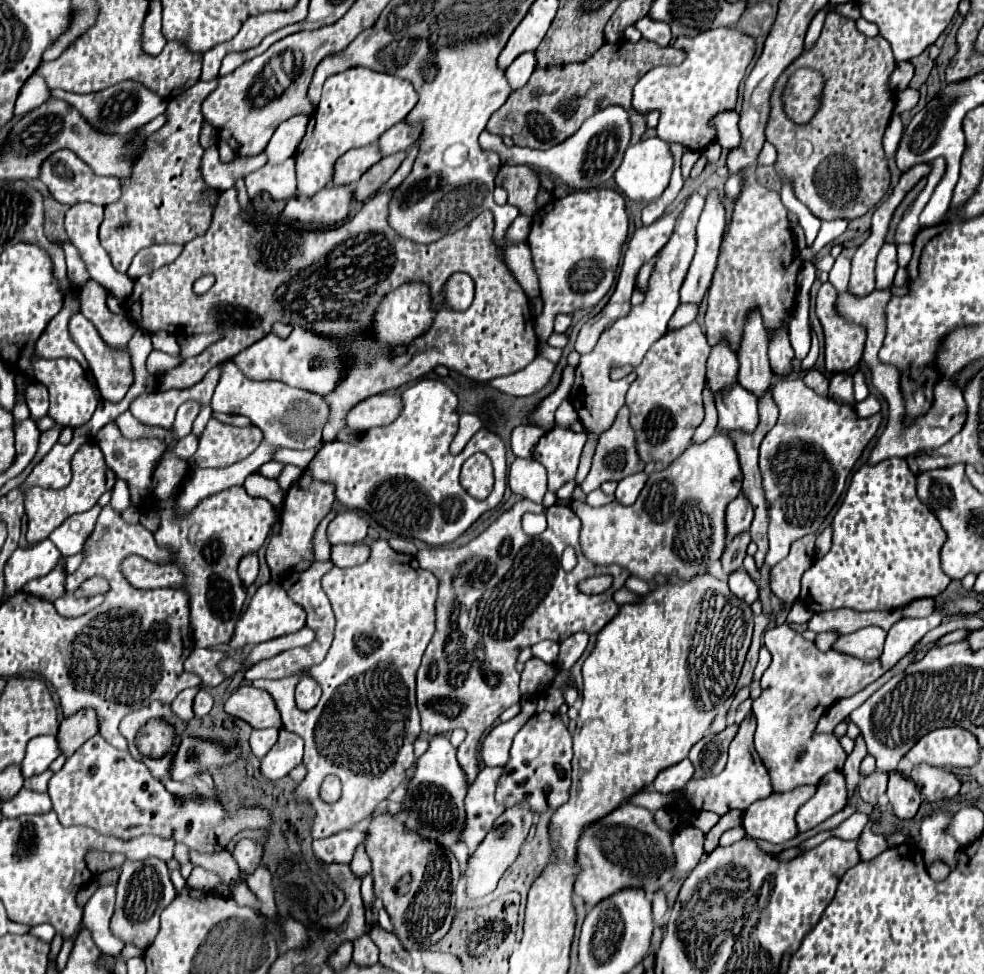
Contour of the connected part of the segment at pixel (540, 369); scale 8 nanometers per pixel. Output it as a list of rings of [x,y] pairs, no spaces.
[[[537,356],[529,366],[525,366],[523,370],[511,374],[511,376],[503,376],[503,378],[495,378],[491,382],[493,388],[505,392],[505,394],[513,394],[513,396],[527,396],[533,394],[535,390],[539,390],[549,376],[553,374],[555,364],[549,362],[547,358]]]

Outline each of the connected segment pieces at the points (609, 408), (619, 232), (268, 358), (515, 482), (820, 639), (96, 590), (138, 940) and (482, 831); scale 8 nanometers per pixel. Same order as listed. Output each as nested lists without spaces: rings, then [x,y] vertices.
[[[699,192],[691,194],[685,202],[685,208],[677,216],[677,226],[669,238],[669,242],[657,252],[655,266],[647,282],[645,300],[637,306],[631,306],[629,314],[621,320],[615,320],[609,328],[605,328],[597,340],[597,346],[589,354],[581,354],[579,364],[575,368],[575,384],[571,390],[571,404],[575,406],[579,420],[585,428],[587,436],[599,438],[609,426],[615,422],[617,412],[625,404],[625,392],[635,380],[635,372],[627,374],[625,378],[613,380],[611,370],[613,366],[633,366],[637,368],[647,354],[647,350],[667,332],[667,322],[673,316],[675,308],[679,306],[679,288],[687,274],[687,268],[691,264],[691,258],[695,254],[695,226],[699,220],[699,214],[703,210],[703,196]]]
[[[611,188],[571,192],[565,198],[555,198],[545,208],[543,220],[541,220],[541,210],[535,214],[531,224],[531,234],[529,234],[529,248],[533,254],[533,266],[539,278],[539,288],[545,300],[545,310],[536,318],[538,327],[553,327],[555,314],[559,312],[573,314],[575,310],[591,308],[609,292],[615,280],[615,272],[627,236],[629,236],[629,216],[625,212],[625,200],[617,190]]]
[[[295,328],[287,340],[277,338],[273,332],[255,342],[253,346],[241,350],[237,358],[233,358],[237,368],[251,380],[281,380],[293,388],[303,388],[309,392],[329,392],[343,378],[345,368],[345,352],[313,332],[303,328]]]
[[[517,458],[509,470],[509,488],[511,492],[541,504],[547,492],[543,466],[533,458]]]
[[[831,630],[831,632],[821,632],[821,634],[817,634],[817,638],[815,638],[815,644],[817,644],[817,648],[819,650],[831,650],[833,648],[833,640],[837,640],[839,638],[839,634],[835,632],[835,630]]]
[[[89,578],[73,592],[73,596],[75,598],[89,598],[95,594],[105,594],[107,590],[109,590],[109,584],[103,578]]]
[[[147,858],[143,862],[125,862],[121,866],[121,876],[117,882],[117,902],[115,914],[111,918],[113,934],[117,934],[117,938],[123,938],[125,944],[133,944],[141,950],[147,948],[157,936],[161,910],[165,910],[165,906],[173,902],[173,896],[177,896],[177,890],[173,888],[165,862],[161,862],[159,858]]]
[[[483,768],[467,792],[467,798],[465,798],[467,824],[465,824],[461,842],[467,844],[469,854],[479,846],[479,842],[493,826],[495,818],[499,818],[503,812],[503,806],[499,806],[493,796],[499,774],[501,770],[497,768]]]

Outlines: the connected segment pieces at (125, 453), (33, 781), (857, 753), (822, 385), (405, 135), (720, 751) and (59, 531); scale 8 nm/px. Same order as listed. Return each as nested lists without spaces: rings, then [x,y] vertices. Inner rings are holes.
[[[109,422],[105,424],[97,436],[95,436],[95,442],[97,446],[101,448],[103,456],[105,456],[105,462],[107,466],[123,480],[127,480],[129,484],[129,490],[131,490],[131,498],[133,498],[133,504],[139,506],[141,500],[145,496],[149,496],[153,492],[153,486],[151,486],[151,474],[153,474],[153,464],[155,460],[163,454],[165,446],[153,446],[153,438],[141,438],[141,440],[127,440],[123,438],[123,434],[119,432],[117,424],[115,422]]]
[[[45,770],[43,774],[37,774],[33,778],[27,778],[25,780],[25,788],[35,790],[35,792],[47,792],[47,782],[49,782],[51,776],[53,776],[53,772],[51,770]]]
[[[857,736],[857,738],[855,738],[855,748],[853,748],[853,752],[847,756],[847,762],[845,762],[845,766],[843,766],[843,774],[845,774],[845,780],[847,780],[849,796],[853,794],[855,786],[859,784],[859,764],[861,764],[861,760],[865,758],[865,754],[867,754],[865,740],[863,740],[863,736]]]
[[[811,368],[807,374],[805,374],[805,384],[811,388],[811,390],[815,390],[817,394],[821,394],[821,396],[827,396],[827,386],[829,386],[829,378],[825,376],[825,374],[821,374],[819,370],[815,370],[815,368]]]
[[[401,122],[401,124],[389,128],[389,132],[385,132],[377,142],[381,156],[389,156],[389,154],[395,154],[401,150],[409,150],[411,144],[417,140],[419,132],[421,132],[421,126],[409,126],[407,122]]]
[[[737,724],[727,726],[719,734],[705,734],[689,752],[689,760],[695,766],[693,778],[705,778],[719,774],[727,762],[727,748],[737,734]]]
[[[93,506],[91,510],[87,510],[83,514],[73,514],[59,528],[53,530],[49,540],[59,548],[59,552],[63,556],[71,556],[71,554],[81,552],[85,538],[89,538],[89,532],[93,532],[99,512],[101,512],[101,508]]]

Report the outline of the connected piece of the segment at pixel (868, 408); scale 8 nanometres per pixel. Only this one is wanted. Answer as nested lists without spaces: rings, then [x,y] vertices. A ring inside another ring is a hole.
[[[869,396],[867,400],[855,404],[855,412],[857,412],[859,418],[861,418],[861,416],[873,416],[873,414],[879,412],[879,408],[881,408],[881,406],[879,406],[879,402],[877,402],[875,396]]]

